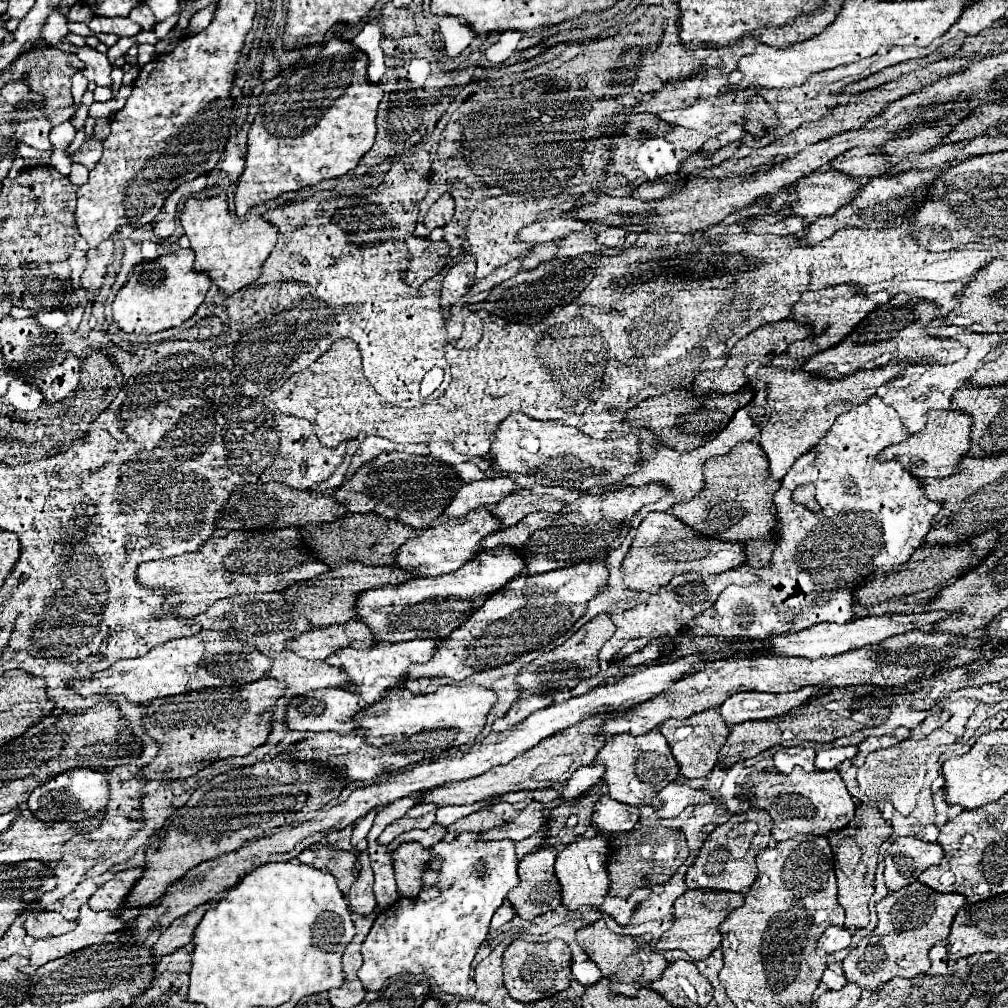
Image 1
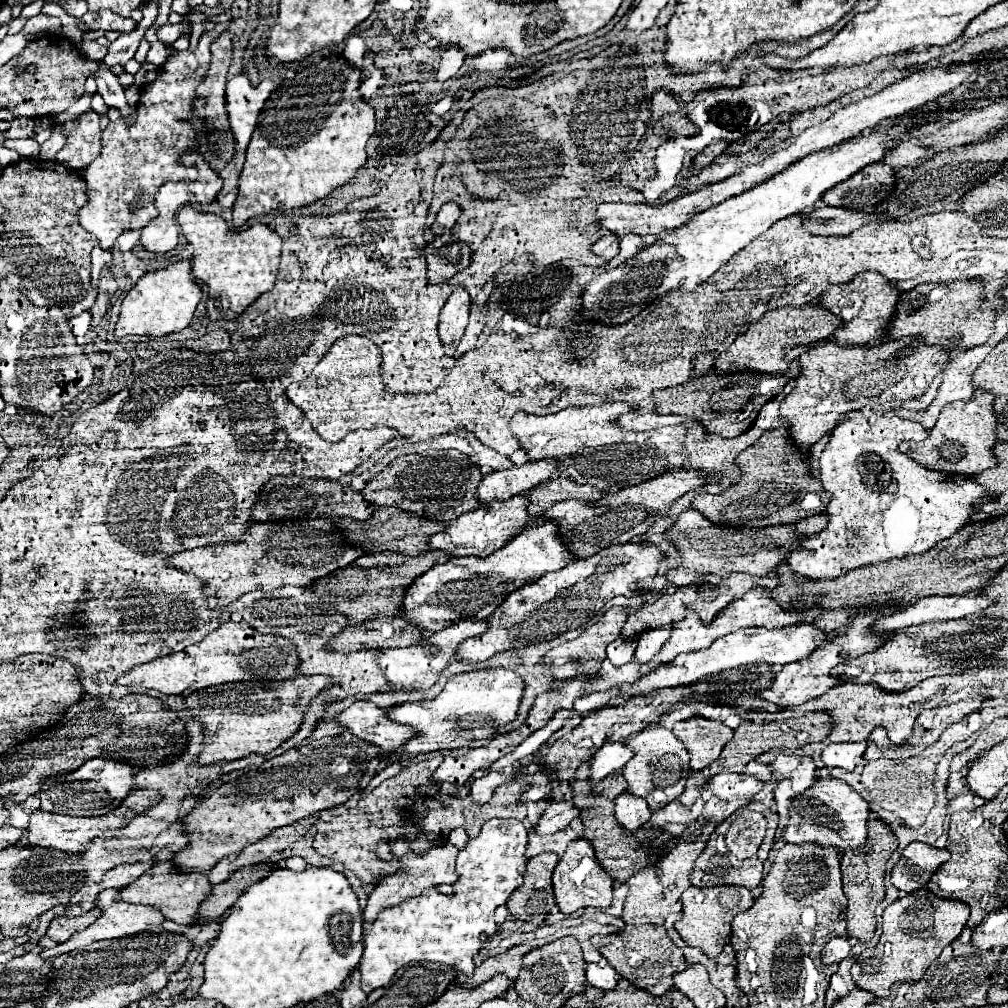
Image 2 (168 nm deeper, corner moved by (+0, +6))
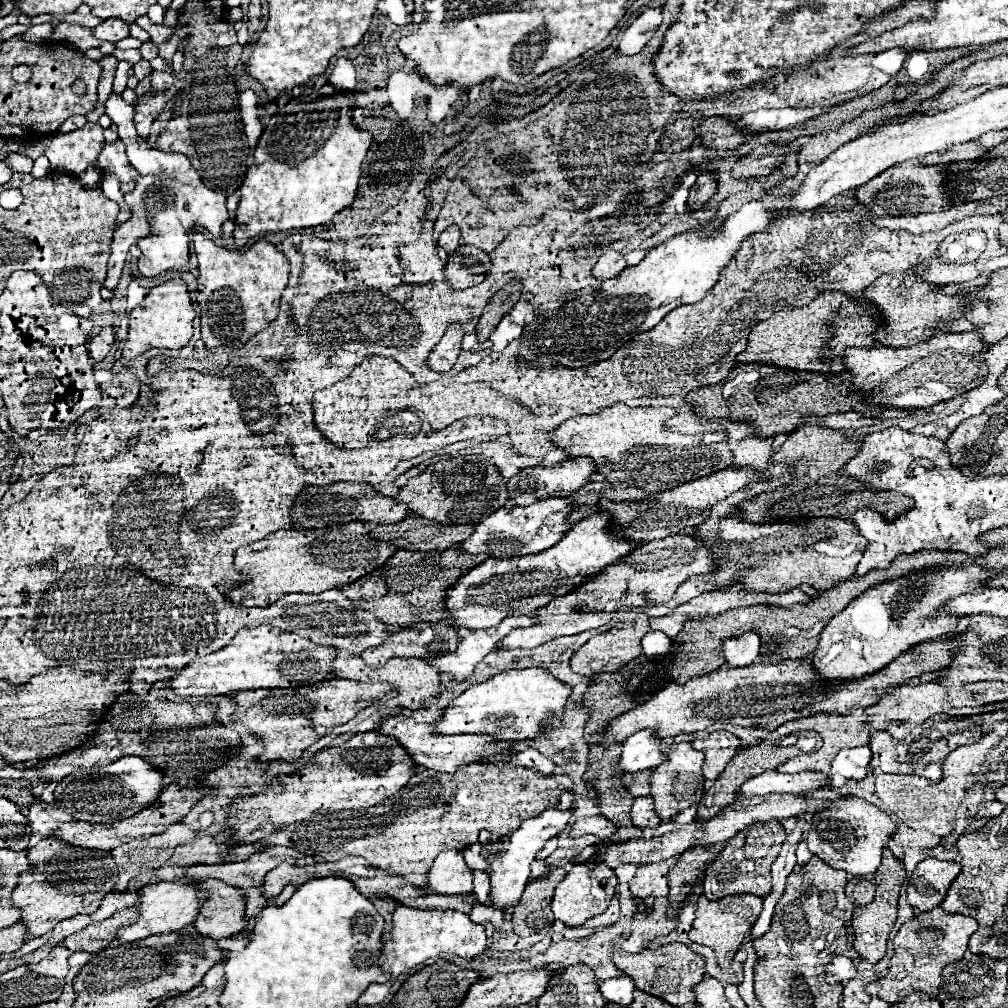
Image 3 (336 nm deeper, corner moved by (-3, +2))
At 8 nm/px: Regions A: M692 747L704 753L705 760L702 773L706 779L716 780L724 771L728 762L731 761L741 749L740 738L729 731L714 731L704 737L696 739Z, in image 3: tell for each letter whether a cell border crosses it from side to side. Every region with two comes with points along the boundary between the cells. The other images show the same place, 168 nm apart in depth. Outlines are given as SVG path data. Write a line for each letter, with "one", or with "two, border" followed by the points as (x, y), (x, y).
A: one

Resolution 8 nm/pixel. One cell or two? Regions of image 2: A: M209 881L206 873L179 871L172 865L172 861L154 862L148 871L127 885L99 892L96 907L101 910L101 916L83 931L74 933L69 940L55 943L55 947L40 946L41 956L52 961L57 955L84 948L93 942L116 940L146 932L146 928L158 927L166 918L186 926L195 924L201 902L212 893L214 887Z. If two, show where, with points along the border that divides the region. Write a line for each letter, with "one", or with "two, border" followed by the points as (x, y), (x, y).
A: two, border (118, 888), (117, 895), (124, 902), (154, 906), (165, 918)

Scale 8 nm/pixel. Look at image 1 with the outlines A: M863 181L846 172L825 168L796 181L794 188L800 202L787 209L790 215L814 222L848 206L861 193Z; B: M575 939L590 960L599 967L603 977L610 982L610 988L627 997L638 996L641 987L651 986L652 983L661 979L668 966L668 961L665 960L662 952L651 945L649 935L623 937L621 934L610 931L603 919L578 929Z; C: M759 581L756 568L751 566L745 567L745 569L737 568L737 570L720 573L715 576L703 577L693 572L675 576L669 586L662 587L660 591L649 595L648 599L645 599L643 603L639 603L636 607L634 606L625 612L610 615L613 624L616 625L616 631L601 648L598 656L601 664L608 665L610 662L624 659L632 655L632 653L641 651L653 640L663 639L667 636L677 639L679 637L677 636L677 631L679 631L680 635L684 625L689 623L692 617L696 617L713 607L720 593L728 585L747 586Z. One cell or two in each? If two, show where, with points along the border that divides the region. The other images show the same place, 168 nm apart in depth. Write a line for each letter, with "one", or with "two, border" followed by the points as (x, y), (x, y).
A: one
B: one
C: one

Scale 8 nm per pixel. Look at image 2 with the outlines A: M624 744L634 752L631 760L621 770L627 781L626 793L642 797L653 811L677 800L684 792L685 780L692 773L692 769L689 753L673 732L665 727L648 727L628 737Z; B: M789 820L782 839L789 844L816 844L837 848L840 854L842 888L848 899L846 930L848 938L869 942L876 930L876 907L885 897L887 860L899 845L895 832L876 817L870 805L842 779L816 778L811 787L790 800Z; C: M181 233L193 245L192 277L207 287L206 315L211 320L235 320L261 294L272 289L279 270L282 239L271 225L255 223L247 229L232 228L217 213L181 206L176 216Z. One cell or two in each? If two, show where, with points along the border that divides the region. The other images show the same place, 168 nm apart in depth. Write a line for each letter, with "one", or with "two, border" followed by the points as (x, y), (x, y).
A: one
B: two, border (873, 815), (867, 820), (867, 833), (864, 845), (841, 853)
C: one

